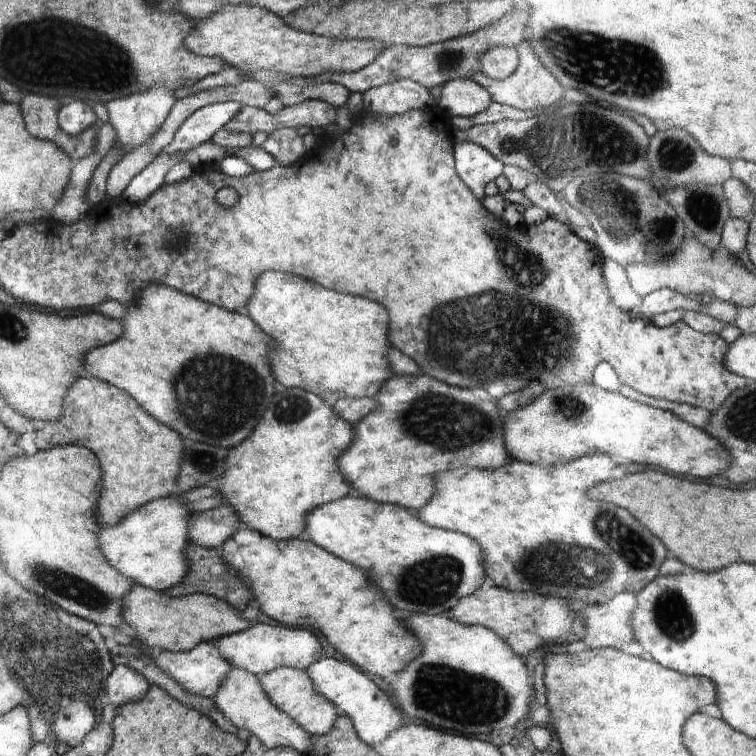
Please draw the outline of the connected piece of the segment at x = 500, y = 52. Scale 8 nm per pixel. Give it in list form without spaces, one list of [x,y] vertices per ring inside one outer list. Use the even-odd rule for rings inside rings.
[[[493,46],[480,59],[482,74],[494,80],[511,76],[519,66],[517,47]]]

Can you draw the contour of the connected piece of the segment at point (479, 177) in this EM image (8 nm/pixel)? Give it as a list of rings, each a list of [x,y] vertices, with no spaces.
[[[460,139],[455,146],[456,172],[477,199],[487,196],[485,186],[503,174],[505,165],[490,151],[470,139]]]

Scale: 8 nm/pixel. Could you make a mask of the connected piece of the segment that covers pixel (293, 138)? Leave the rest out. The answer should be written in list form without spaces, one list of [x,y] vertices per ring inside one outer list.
[[[283,128],[268,135],[261,146],[268,154],[271,154],[280,165],[291,165],[296,161],[302,161],[306,154],[303,145],[303,136],[295,128]]]

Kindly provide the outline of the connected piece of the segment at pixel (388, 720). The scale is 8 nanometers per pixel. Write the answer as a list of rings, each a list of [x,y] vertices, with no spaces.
[[[332,657],[319,658],[306,672],[311,676],[316,690],[333,702],[338,714],[352,719],[357,734],[370,746],[379,745],[392,733],[403,728],[402,714],[390,704],[388,696],[350,661],[340,662]]]

